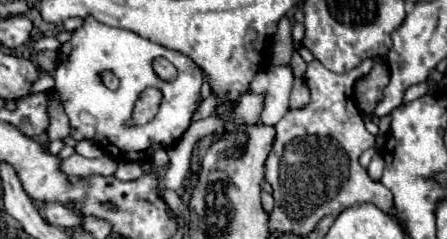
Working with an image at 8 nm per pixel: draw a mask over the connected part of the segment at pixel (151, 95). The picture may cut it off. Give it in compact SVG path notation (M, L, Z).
M145 88L143 92L141 92L141 96L139 96L139 100L137 100L137 106L135 106L135 110L133 110L133 120L129 118L129 122L127 122L127 126L133 126L133 124L137 124L137 122L147 122L147 120L151 120L153 116L155 116L155 112L159 110L159 104L161 104L161 98L163 98L163 94L157 90L157 88Z

